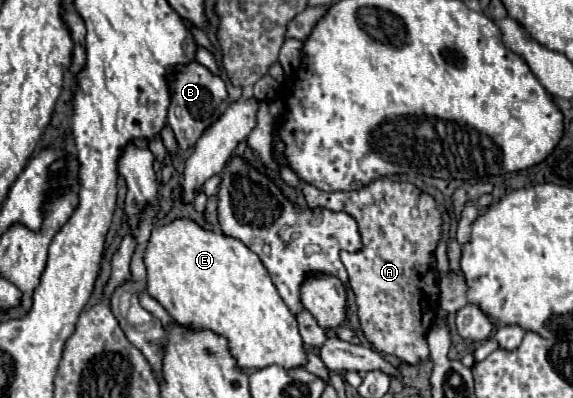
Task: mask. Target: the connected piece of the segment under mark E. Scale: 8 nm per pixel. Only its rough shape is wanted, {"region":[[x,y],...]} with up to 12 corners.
{"region":[[176,218],[148,294],[240,368],[304,366],[294,314],[240,240]]}

